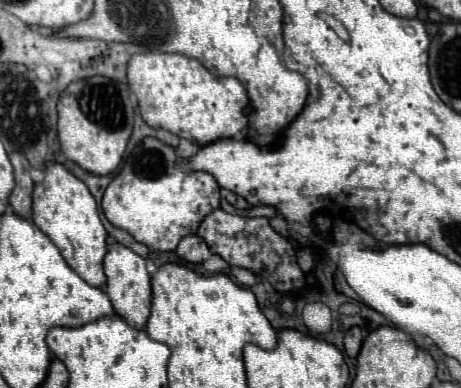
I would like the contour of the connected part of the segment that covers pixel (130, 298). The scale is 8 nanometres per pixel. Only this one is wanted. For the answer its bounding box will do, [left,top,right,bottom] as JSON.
[104,243,152,329]

